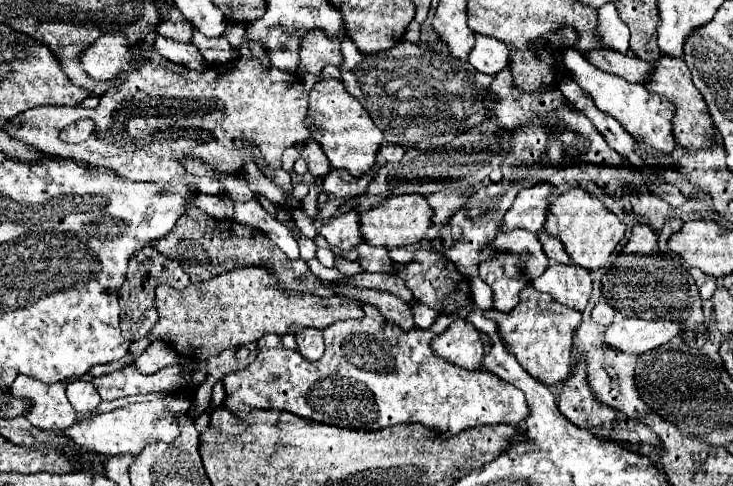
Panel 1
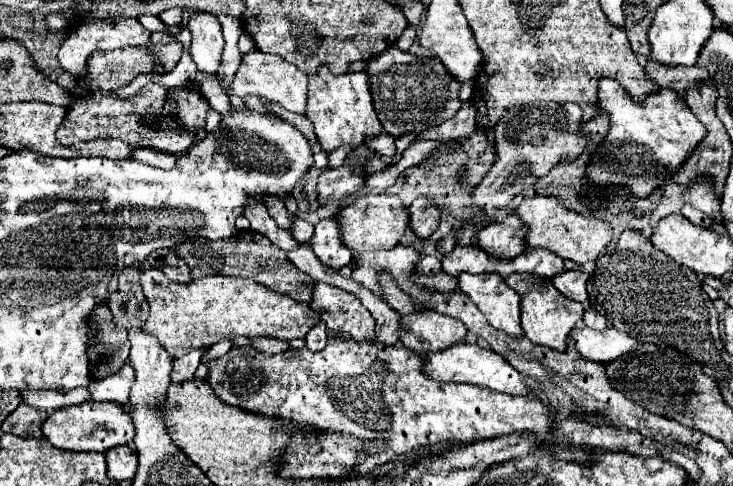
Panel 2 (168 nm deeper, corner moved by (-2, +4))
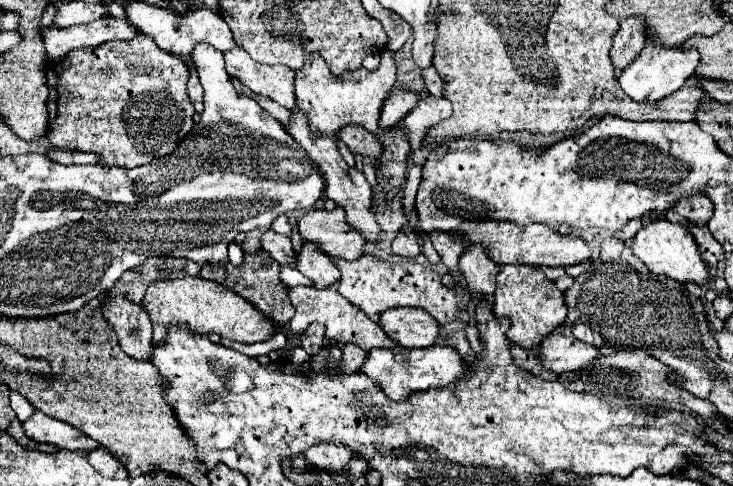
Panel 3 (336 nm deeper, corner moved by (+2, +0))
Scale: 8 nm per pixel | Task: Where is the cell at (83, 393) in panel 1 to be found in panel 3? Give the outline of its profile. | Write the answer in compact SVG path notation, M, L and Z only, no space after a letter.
M11 393L11 407L17 413L17 419L21 423L27 421L31 417L31 413L33 413L33 405L25 397L21 397L19 393Z

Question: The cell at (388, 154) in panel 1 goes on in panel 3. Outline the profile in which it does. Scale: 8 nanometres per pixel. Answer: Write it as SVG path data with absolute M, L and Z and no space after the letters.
M345 125L345 129L341 129L341 133L337 133L337 139L343 141L351 153L359 153L363 157L373 157L377 159L381 155L381 145L377 141L377 137L373 133L369 133L367 129L361 129L359 125Z

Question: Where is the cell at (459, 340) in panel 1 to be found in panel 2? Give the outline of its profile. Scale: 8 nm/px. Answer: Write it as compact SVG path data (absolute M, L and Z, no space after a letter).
M425 311L401 317L401 343L419 353L429 355L439 349L449 349L449 345L465 343L467 329L461 321L445 317L441 313Z

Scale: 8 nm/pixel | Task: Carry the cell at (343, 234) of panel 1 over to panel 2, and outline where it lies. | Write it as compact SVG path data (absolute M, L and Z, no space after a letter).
M337 217L323 219L315 225L315 235L311 239L313 253L321 259L323 265L341 269L353 261L353 251L341 245L341 233L337 229Z

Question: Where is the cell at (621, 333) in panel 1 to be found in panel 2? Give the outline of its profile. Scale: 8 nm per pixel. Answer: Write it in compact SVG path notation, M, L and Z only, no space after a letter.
M609 325L603 331L595 331L589 327L573 331L573 341L585 359L601 361L601 363L609 363L609 361L633 351L639 343L627 331L619 331L613 325Z

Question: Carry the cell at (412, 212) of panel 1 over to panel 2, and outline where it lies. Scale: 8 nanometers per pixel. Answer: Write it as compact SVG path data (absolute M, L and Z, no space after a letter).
M365 195L355 199L351 205L341 209L337 213L339 227L341 227L341 239L343 243L353 251L381 251L381 249L393 249L401 235L409 229L409 211L403 207L401 199L397 195Z

